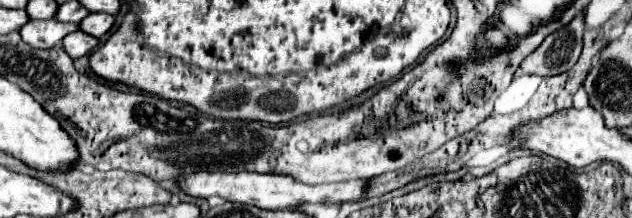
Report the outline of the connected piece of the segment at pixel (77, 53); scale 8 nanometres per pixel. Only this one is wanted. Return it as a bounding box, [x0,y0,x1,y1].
[62,31,98,59]

